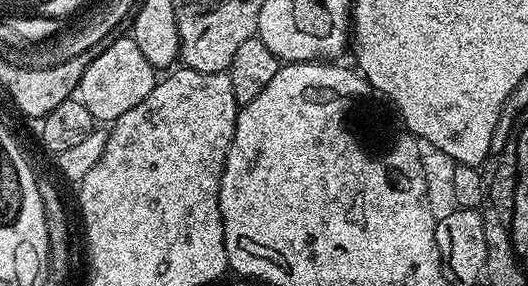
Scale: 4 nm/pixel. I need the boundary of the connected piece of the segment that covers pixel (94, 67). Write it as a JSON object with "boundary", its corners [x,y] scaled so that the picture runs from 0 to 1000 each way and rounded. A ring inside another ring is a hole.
{"boundary":[[[252,133],[222,136],[208,164],[203,161],[193,161],[178,189],[142,322],[152,360],[165,367],[165,395],[172,395],[176,420],[186,434],[199,430],[191,437],[212,434],[214,420],[233,409],[241,381],[256,381],[256,367],[263,367],[263,353],[271,353],[271,339],[278,339],[301,287],[299,252],[282,224],[278,199],[271,199]]]}

